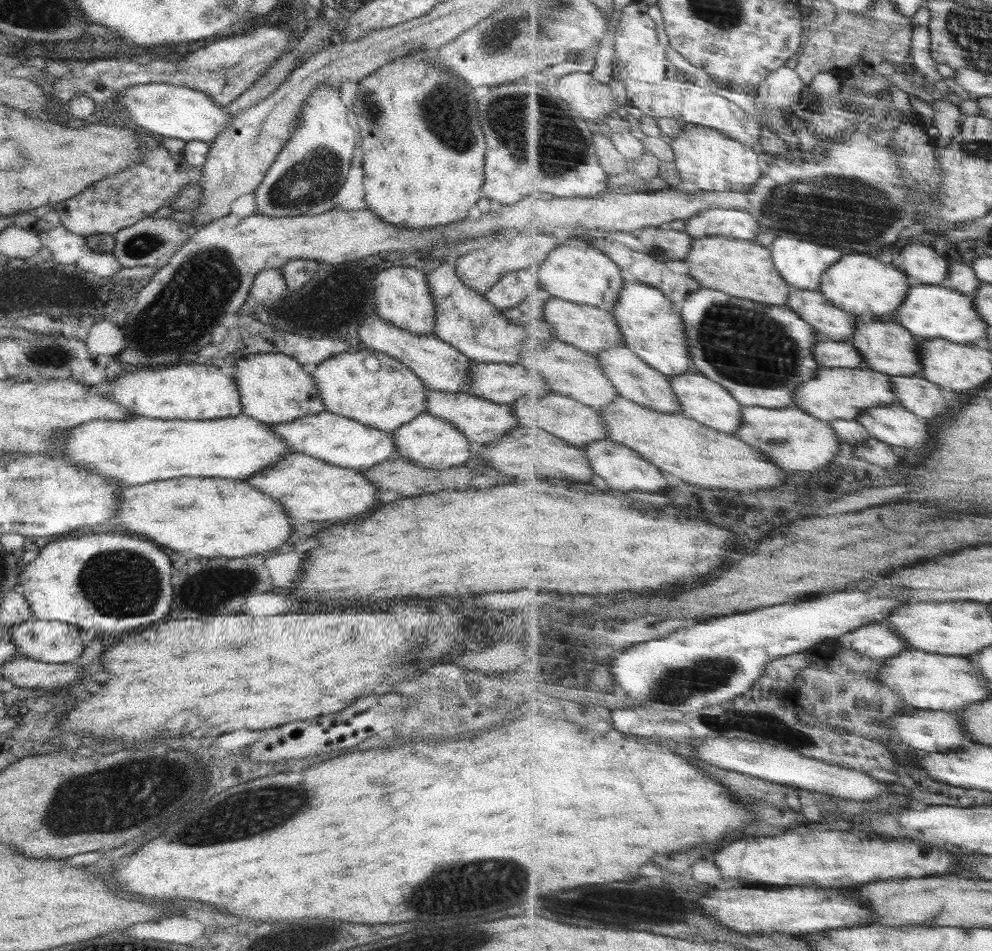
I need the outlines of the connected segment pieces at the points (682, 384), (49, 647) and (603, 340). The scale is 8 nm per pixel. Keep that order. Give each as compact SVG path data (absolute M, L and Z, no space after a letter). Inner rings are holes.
M697 371L670 377L685 415L699 420L706 426L729 433L735 433L743 425L745 405L728 388L718 384L718 381L712 380L710 377Z
M28 619L9 627L11 642L17 648L20 655L33 658L44 663L60 664L77 662L81 656L84 644L80 640L81 629L60 621Z
M552 297L545 304L545 320L554 328L556 338L576 345L597 355L607 348L625 344L625 338L612 310L598 305L575 303L560 297Z

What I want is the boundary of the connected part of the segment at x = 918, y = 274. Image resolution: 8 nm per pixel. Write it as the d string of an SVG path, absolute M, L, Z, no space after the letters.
M910 246L900 256L896 256L896 264L910 277L913 286L921 284L937 284L948 278L950 264L930 246Z

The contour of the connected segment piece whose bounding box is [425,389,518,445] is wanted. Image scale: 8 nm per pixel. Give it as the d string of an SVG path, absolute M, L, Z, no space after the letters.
M432 389L425 393L425 412L451 422L471 443L492 444L501 439L505 432L518 426L517 418L509 405L490 402L468 393L449 393Z

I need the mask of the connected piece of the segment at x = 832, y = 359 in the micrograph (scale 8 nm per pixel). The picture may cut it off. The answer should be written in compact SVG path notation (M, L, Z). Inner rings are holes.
M826 338L817 344L814 356L824 368L863 368L865 362L865 356L851 340L835 341Z

